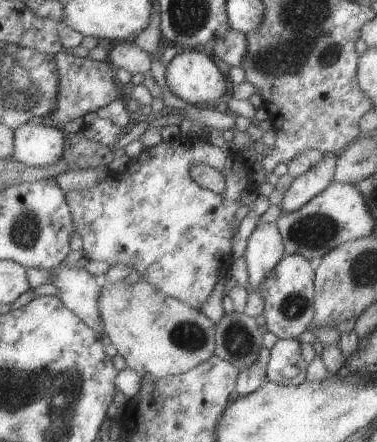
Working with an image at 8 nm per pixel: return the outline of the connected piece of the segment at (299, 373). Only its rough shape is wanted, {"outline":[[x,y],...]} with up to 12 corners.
{"outline":[[296,339],[269,348],[265,375],[298,386],[306,365]]}

